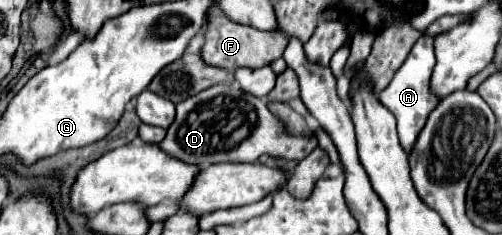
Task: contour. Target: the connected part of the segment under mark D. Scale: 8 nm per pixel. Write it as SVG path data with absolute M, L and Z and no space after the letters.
M217 83L177 105L175 121L167 127L167 135L157 147L187 165L207 167L223 161L255 163L263 153L301 161L317 147L317 139L285 135L281 121L267 109L263 99L245 95L237 83Z

